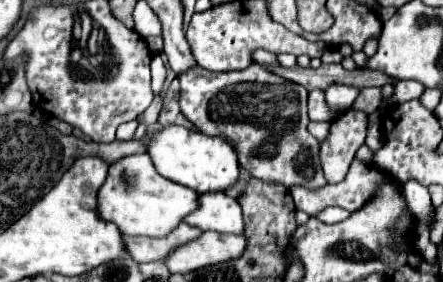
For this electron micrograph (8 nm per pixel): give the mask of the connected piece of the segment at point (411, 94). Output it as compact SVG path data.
M398 81L394 85L394 97L386 99L384 103L404 103L404 101L410 101L410 99L418 99L424 91L426 91L426 87L422 87L422 83Z

